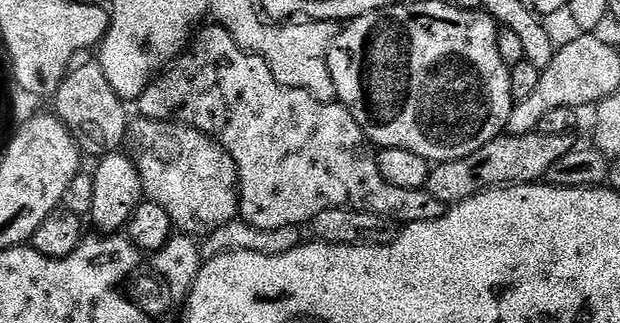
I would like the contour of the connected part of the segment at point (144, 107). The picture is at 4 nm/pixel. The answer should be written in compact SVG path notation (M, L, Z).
M205 25L188 49L142 92L138 114L141 118L192 126L232 157L240 173L239 217L247 226L263 230L300 226L311 222L318 212L326 212L326 208L377 214L401 224L438 220L445 214L446 203L434 200L427 188L394 188L394 184L388 183L378 172L377 147L339 101L323 102L308 90L278 84L266 59L242 49L223 26L211 25Z

